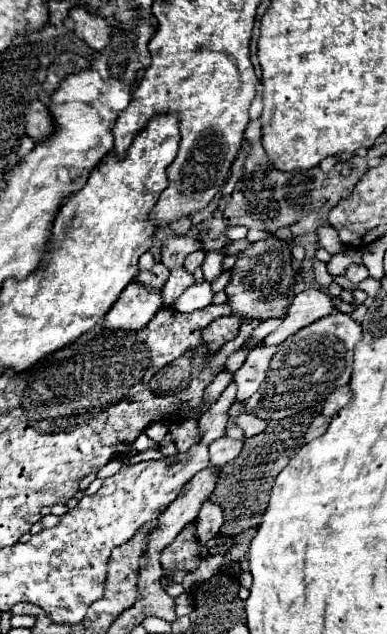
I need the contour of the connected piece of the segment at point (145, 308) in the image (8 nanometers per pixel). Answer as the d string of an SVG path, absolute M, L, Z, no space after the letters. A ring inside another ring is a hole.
M131 281L107 313L105 327L139 331L151 321L151 317L161 309L161 305L161 289L151 289L137 281Z

